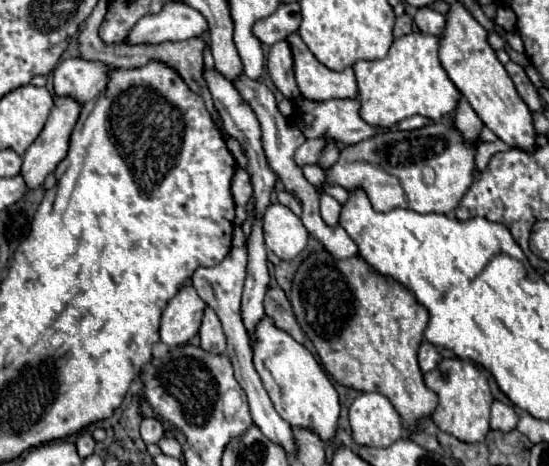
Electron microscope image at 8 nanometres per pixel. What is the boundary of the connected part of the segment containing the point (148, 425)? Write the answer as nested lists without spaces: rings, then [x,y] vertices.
[[[155,418],[141,422],[141,438],[145,444],[157,444],[163,438],[163,424]]]

